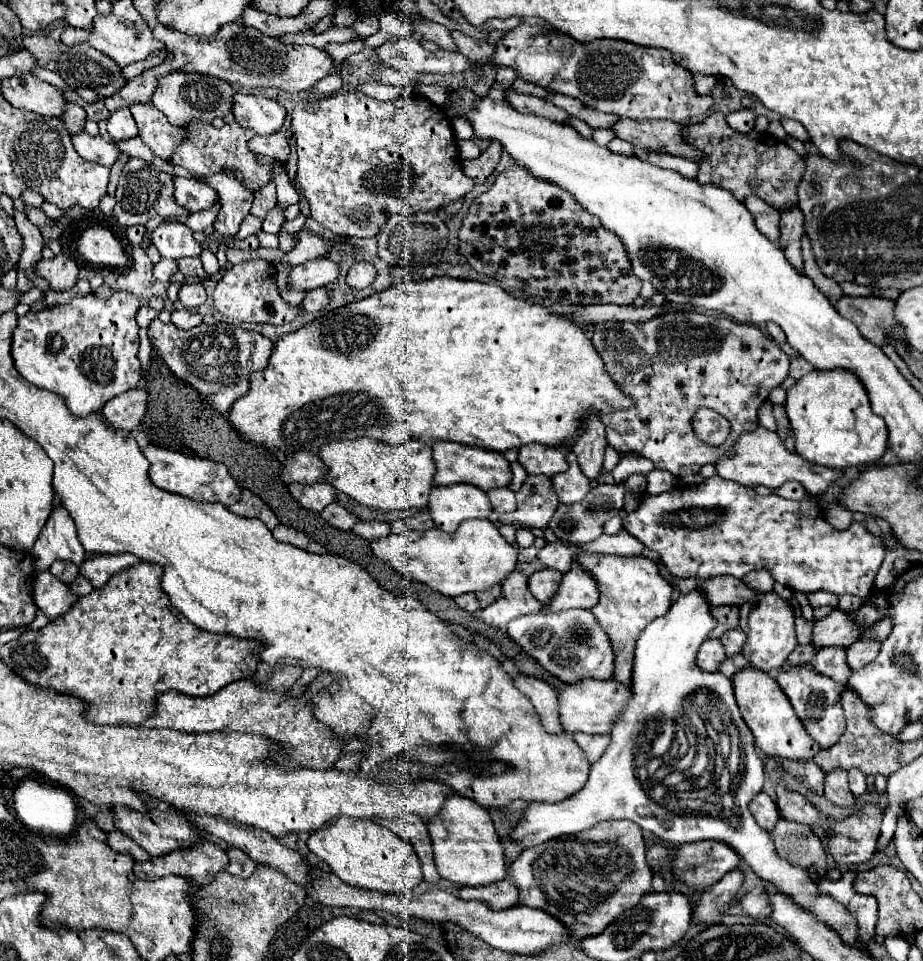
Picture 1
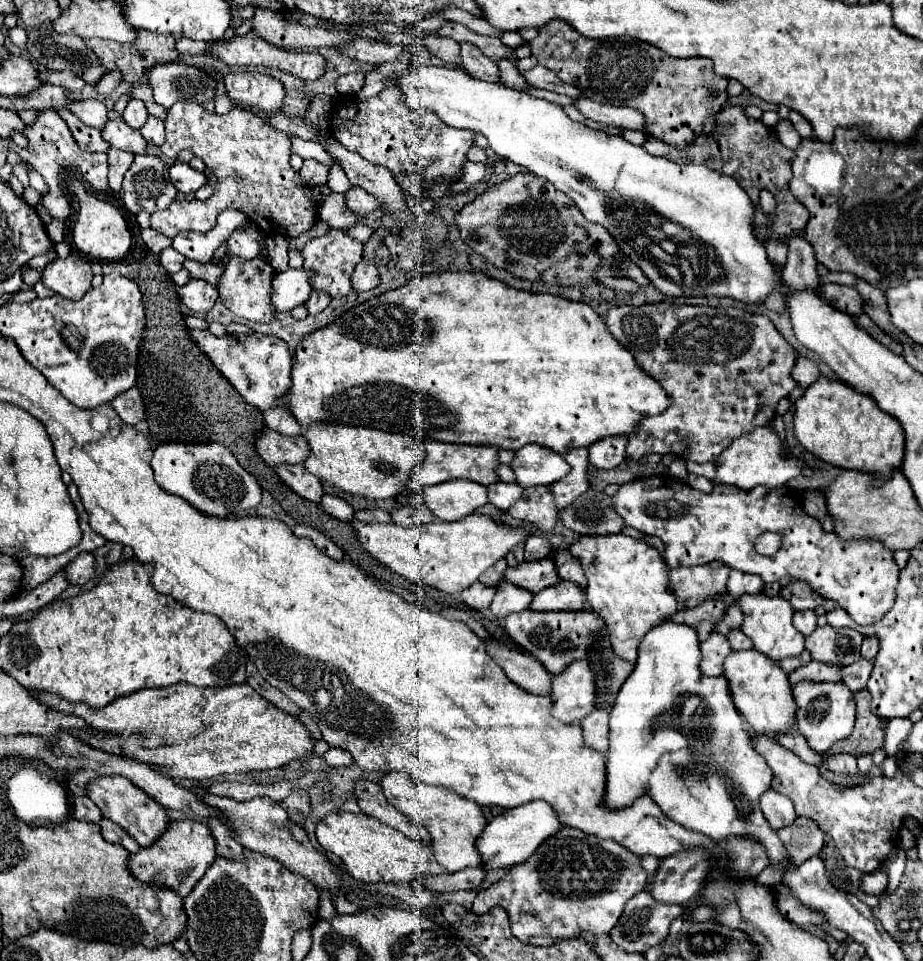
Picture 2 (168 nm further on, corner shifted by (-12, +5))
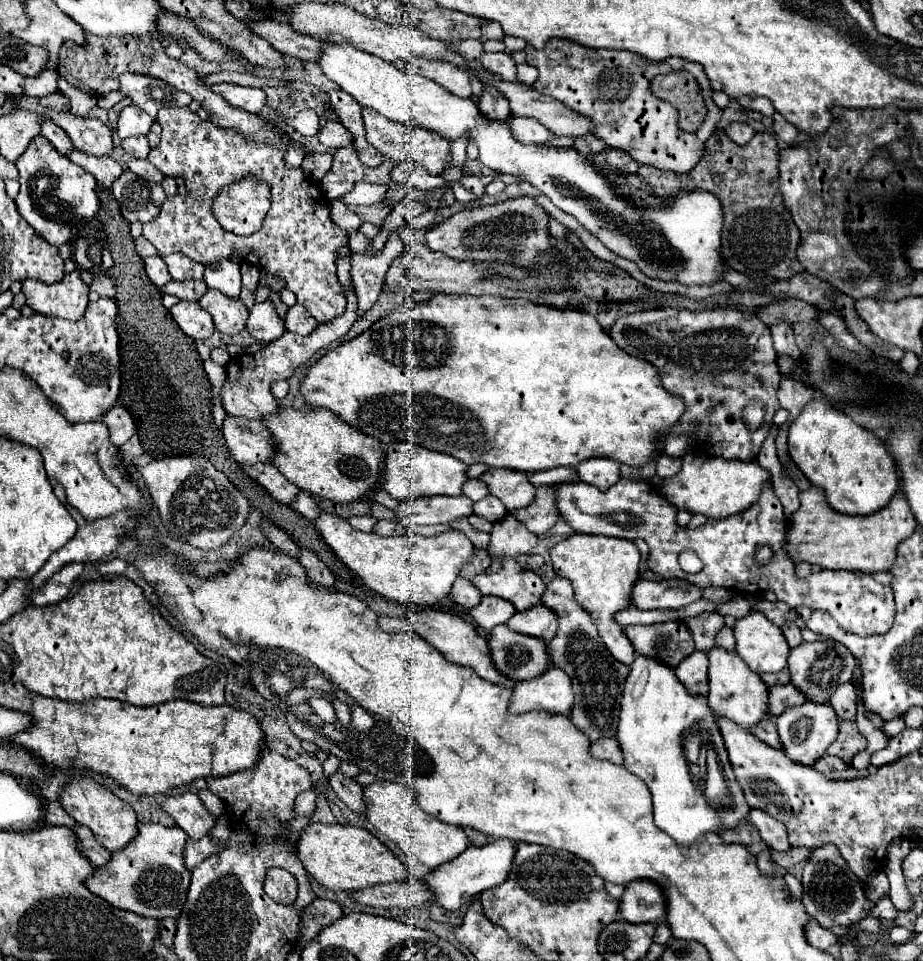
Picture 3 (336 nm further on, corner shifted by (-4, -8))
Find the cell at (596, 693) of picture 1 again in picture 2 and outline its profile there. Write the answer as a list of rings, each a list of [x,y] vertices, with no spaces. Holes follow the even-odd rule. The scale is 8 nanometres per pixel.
[[[578,659],[570,663],[562,673],[552,675],[552,715],[564,723],[582,721],[590,715],[596,699],[594,675],[588,661]]]

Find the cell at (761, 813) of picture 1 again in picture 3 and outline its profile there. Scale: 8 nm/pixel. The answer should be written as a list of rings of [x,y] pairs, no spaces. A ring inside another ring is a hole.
[[[752,810],[750,812],[750,822],[758,828],[760,838],[772,846],[778,852],[784,852],[790,848],[788,844],[788,834],[786,834],[786,826],[780,820],[774,820],[768,812],[764,810]]]

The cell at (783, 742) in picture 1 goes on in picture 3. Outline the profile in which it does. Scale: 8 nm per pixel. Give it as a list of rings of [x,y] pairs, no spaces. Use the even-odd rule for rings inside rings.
[[[712,648],[708,652],[708,660],[710,660],[708,706],[714,710],[716,716],[732,720],[744,730],[768,718],[768,686],[756,672],[750,672],[746,662],[740,656],[736,656],[736,652],[722,652],[720,648]]]

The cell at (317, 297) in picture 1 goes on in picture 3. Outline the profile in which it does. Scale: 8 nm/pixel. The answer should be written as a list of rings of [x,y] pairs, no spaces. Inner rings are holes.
[[[294,304],[292,308],[288,308],[286,330],[296,332],[300,336],[308,336],[310,332],[314,332],[316,326],[318,326],[318,322],[314,322],[314,318],[308,314],[306,308],[302,308],[302,304]]]

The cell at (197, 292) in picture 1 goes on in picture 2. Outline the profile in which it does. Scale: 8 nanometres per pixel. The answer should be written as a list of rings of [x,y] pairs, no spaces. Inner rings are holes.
[[[190,279],[184,287],[178,289],[178,295],[180,301],[194,313],[208,313],[218,299],[216,287],[208,285],[202,279]]]

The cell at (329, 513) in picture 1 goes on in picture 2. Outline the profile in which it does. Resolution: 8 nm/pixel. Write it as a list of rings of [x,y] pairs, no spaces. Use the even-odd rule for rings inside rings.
[[[324,495],[322,501],[320,501],[322,509],[330,515],[334,515],[336,519],[342,519],[342,521],[350,521],[354,517],[354,509],[340,497],[334,497],[334,495]]]

